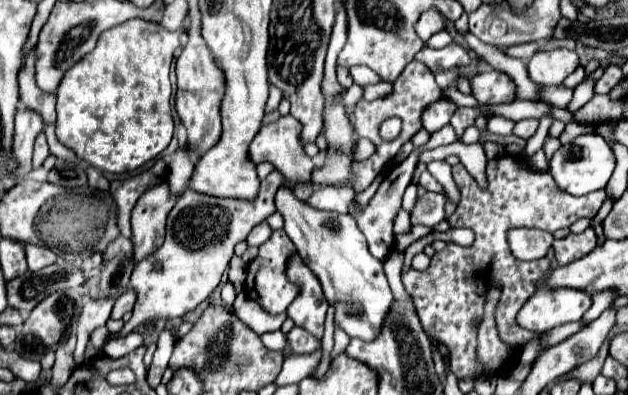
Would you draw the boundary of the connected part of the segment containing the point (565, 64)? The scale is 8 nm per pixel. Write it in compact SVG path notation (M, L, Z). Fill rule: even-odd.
M552 49L536 53L528 61L528 75L538 85L560 85L570 73L576 71L580 59L576 51L570 49Z

